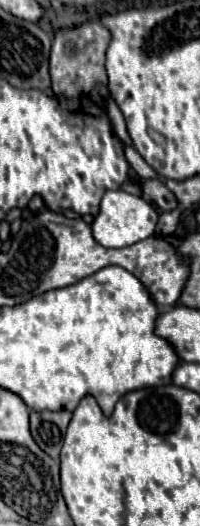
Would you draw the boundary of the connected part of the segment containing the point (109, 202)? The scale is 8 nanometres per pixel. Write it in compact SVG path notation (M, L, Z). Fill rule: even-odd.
M105 191L101 199L101 211L93 221L93 237L103 245L103 247L129 247L135 245L155 233L157 225L157 211L145 201L143 197L125 193L125 191Z

